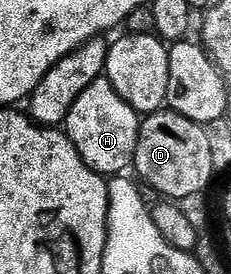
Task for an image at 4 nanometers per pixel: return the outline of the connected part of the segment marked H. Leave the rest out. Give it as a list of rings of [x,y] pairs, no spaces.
[[[105,77],[92,81],[92,83],[80,93],[64,122],[64,130],[82,155],[82,160],[103,177],[117,176],[119,173],[125,172],[122,171],[125,167],[127,170],[127,168],[133,164],[139,126],[139,112],[134,111],[132,105],[128,105],[128,101],[124,101],[124,97],[120,97],[116,93],[116,89],[112,86],[110,80]]]

